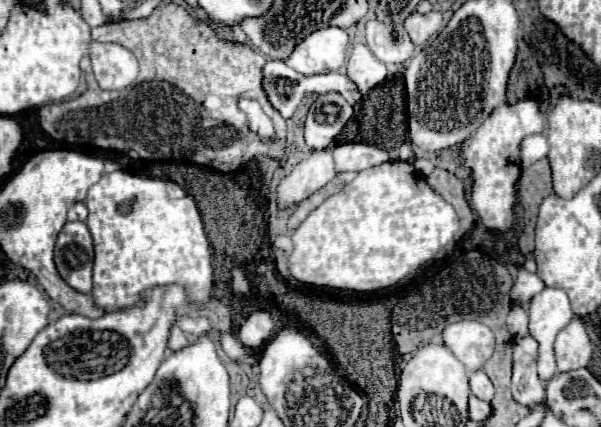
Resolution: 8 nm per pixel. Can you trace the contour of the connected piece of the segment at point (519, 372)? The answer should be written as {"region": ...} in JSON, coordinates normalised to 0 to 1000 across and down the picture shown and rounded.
{"region":[[[872,789],[855,803],[855,869],[852,869],[852,925],[862,944],[882,958],[908,934],[905,897],[892,878],[895,799],[889,789]]]}

